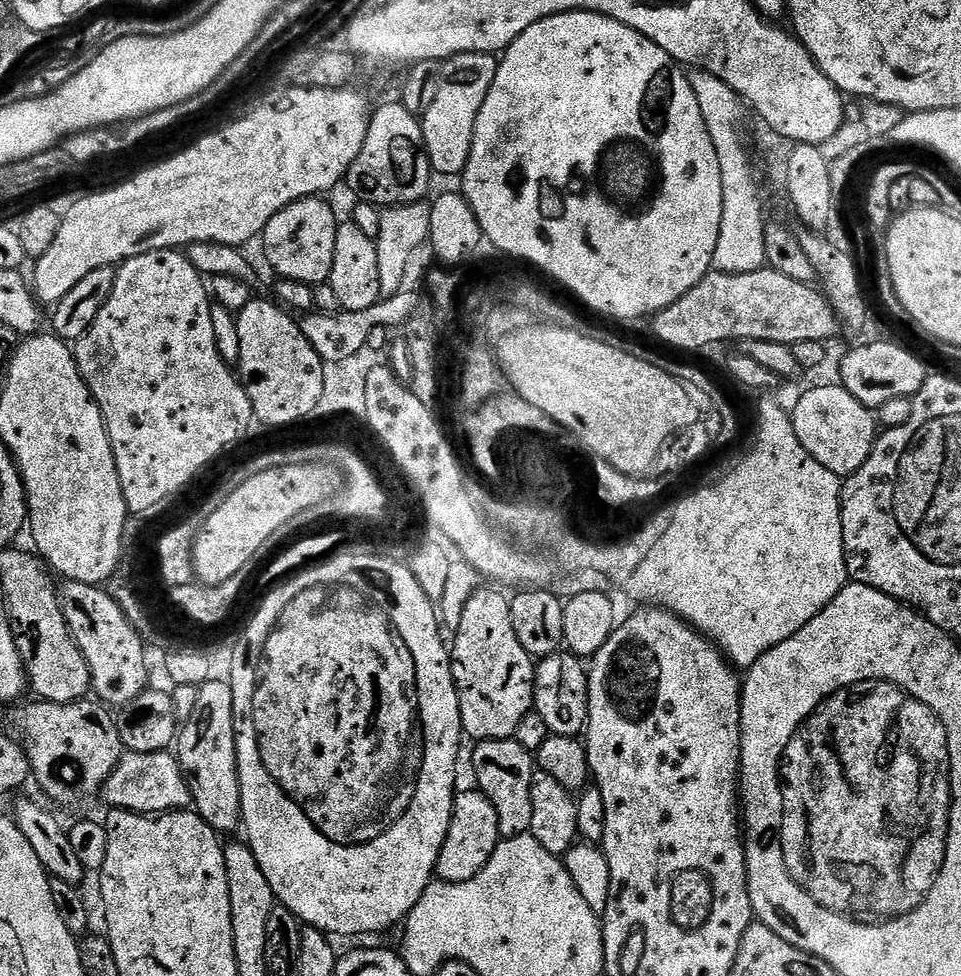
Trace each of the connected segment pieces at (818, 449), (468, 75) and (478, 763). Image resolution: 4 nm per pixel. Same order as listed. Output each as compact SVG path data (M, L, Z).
M824 384L821 388L812 388L809 392L802 393L800 401L794 406L791 405L790 415L794 434L798 434L798 442L802 442L805 450L815 460L822 462L822 466L826 466L826 470L830 470L835 476L847 478L864 465L866 458L870 458L872 447L876 445L878 439L878 425L873 409L858 402L858 398L854 398L842 386L833 384Z
M467 52L443 61L440 70L438 94L422 118L424 124L424 148L433 173L459 177L468 164L474 142L474 126L478 122L478 110L490 94L490 86L496 77L498 60L486 52Z
M514 738L507 740L482 740L472 752L472 764L476 767L475 787L483 792L498 814L501 837L525 835L530 829L530 786L534 771L533 753L527 752Z

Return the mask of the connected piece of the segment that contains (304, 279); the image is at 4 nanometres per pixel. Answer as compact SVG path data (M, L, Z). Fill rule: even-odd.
M307 196L274 214L264 227L264 256L268 264L282 280L303 284L326 284L334 270L334 238L338 225L328 200L319 196Z

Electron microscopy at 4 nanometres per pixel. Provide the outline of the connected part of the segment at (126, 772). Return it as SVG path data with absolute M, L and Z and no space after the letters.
M125 751L120 765L110 774L102 789L102 797L112 810L139 812L141 814L163 814L184 810L192 803L188 780L180 769L180 762L171 751L154 754L138 754Z

